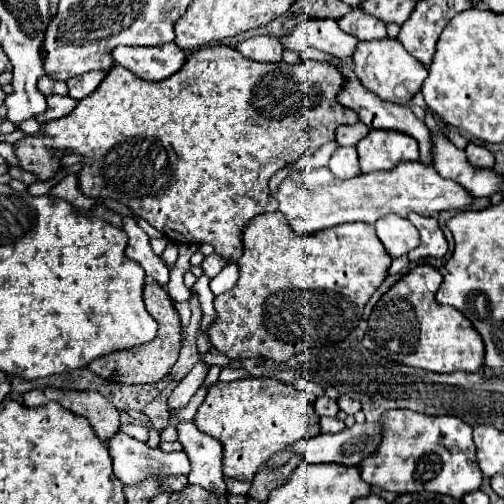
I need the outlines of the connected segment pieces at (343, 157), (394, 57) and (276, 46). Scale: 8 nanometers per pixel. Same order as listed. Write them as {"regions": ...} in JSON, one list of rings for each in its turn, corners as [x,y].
{"regions":[[[[338,147],[332,153],[332,161],[330,161],[328,167],[340,179],[350,179],[350,177],[358,175],[360,173],[360,165],[358,165],[356,147]]],[[[378,39],[378,41],[360,41],[352,53],[354,71],[360,83],[382,97],[384,101],[394,101],[398,105],[406,105],[422,87],[424,79],[428,77],[426,67],[414,59],[400,41],[396,39]]],[[[252,37],[244,39],[236,47],[244,57],[260,63],[278,63],[282,61],[282,43],[278,37]]]]}

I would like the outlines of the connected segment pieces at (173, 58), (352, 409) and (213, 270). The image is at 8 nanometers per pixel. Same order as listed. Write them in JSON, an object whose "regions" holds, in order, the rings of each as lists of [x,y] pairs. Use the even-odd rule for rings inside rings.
{"regions":[[[[176,43],[160,47],[116,47],[112,51],[116,65],[130,69],[146,81],[162,81],[174,75],[186,61],[186,53]]],[[[342,395],[342,397],[338,399],[338,407],[340,407],[340,411],[344,411],[346,415],[354,415],[356,411],[360,411],[360,403],[358,403],[358,401],[352,401],[352,399],[346,397],[346,395]]],[[[212,253],[212,255],[208,255],[208,257],[202,261],[202,269],[204,269],[204,273],[212,279],[212,277],[216,277],[216,275],[222,271],[222,267],[226,267],[228,263],[230,263],[230,259],[226,259],[226,257],[218,255],[218,253]]]]}

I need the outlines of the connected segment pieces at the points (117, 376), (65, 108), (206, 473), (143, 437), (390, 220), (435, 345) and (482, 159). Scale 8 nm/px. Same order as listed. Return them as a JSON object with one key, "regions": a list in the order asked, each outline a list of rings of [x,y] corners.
{"regions":[[[[146,283],[144,285],[144,303],[146,309],[150,311],[150,315],[156,319],[158,323],[158,335],[150,341],[144,343],[140,347],[132,347],[126,351],[116,351],[110,355],[104,355],[100,359],[94,359],[88,367],[92,373],[100,375],[106,381],[116,381],[116,383],[126,383],[126,385],[142,385],[142,383],[156,383],[160,381],[164,375],[170,373],[172,365],[178,359],[180,347],[182,347],[182,327],[180,327],[180,315],[174,309],[174,303],[170,301],[168,293],[164,291],[164,287],[154,285],[154,283]]],[[[48,95],[48,97],[46,97],[46,103],[48,103],[48,105],[46,105],[46,111],[40,113],[40,115],[36,115],[36,119],[38,119],[40,123],[48,123],[48,121],[52,121],[52,119],[60,119],[60,117],[70,115],[78,101],[72,99],[72,97]]],[[[192,421],[178,423],[178,441],[184,445],[192,461],[188,483],[196,483],[210,493],[226,493],[222,475],[222,445],[206,433],[202,433]]],[[[124,423],[122,427],[120,427],[124,433],[128,433],[128,435],[132,435],[134,439],[138,439],[138,441],[142,441],[142,443],[146,443],[148,441],[148,427],[142,427],[142,425],[130,425],[130,423]]],[[[398,215],[380,217],[374,227],[376,227],[376,233],[378,233],[380,241],[384,243],[386,251],[394,259],[410,253],[420,241],[418,229],[408,219],[398,217]]],[[[416,265],[412,271],[402,275],[376,303],[372,309],[372,315],[368,319],[368,331],[362,339],[364,347],[370,351],[376,351],[378,355],[392,359],[402,365],[410,367],[420,367],[426,371],[436,371],[436,373],[452,373],[452,371],[466,371],[472,373],[484,365],[484,345],[482,339],[478,337],[478,331],[470,325],[462,313],[454,307],[444,307],[436,301],[436,291],[442,283],[442,275],[436,267],[432,265]]],[[[470,143],[468,147],[466,147],[466,155],[468,155],[468,161],[472,163],[472,165],[478,165],[478,167],[494,167],[494,155],[486,149],[486,147],[480,147],[480,145],[474,145],[474,143]]]]}

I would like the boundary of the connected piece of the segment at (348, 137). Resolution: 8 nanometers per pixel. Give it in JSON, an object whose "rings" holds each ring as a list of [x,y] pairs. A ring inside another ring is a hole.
{"rings":[[[354,123],[354,125],[340,125],[335,130],[335,139],[340,146],[356,146],[358,141],[368,135],[370,128],[362,123]]]}

